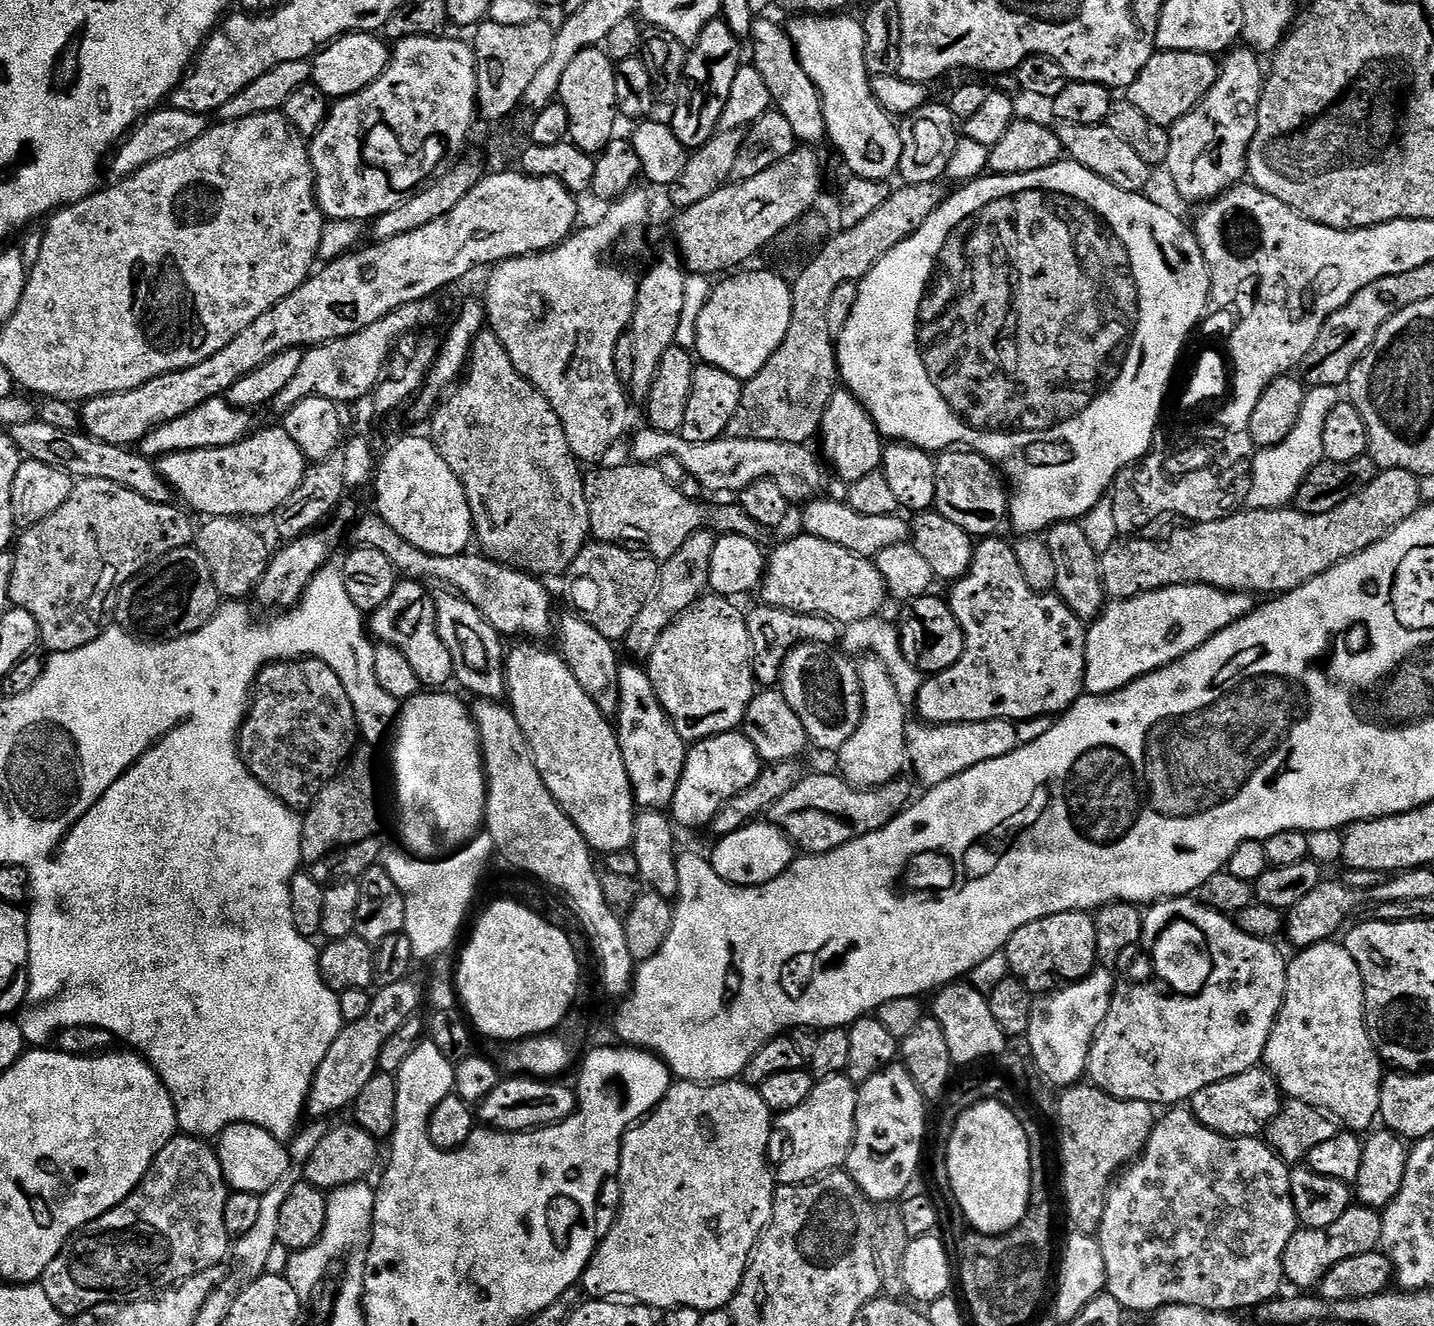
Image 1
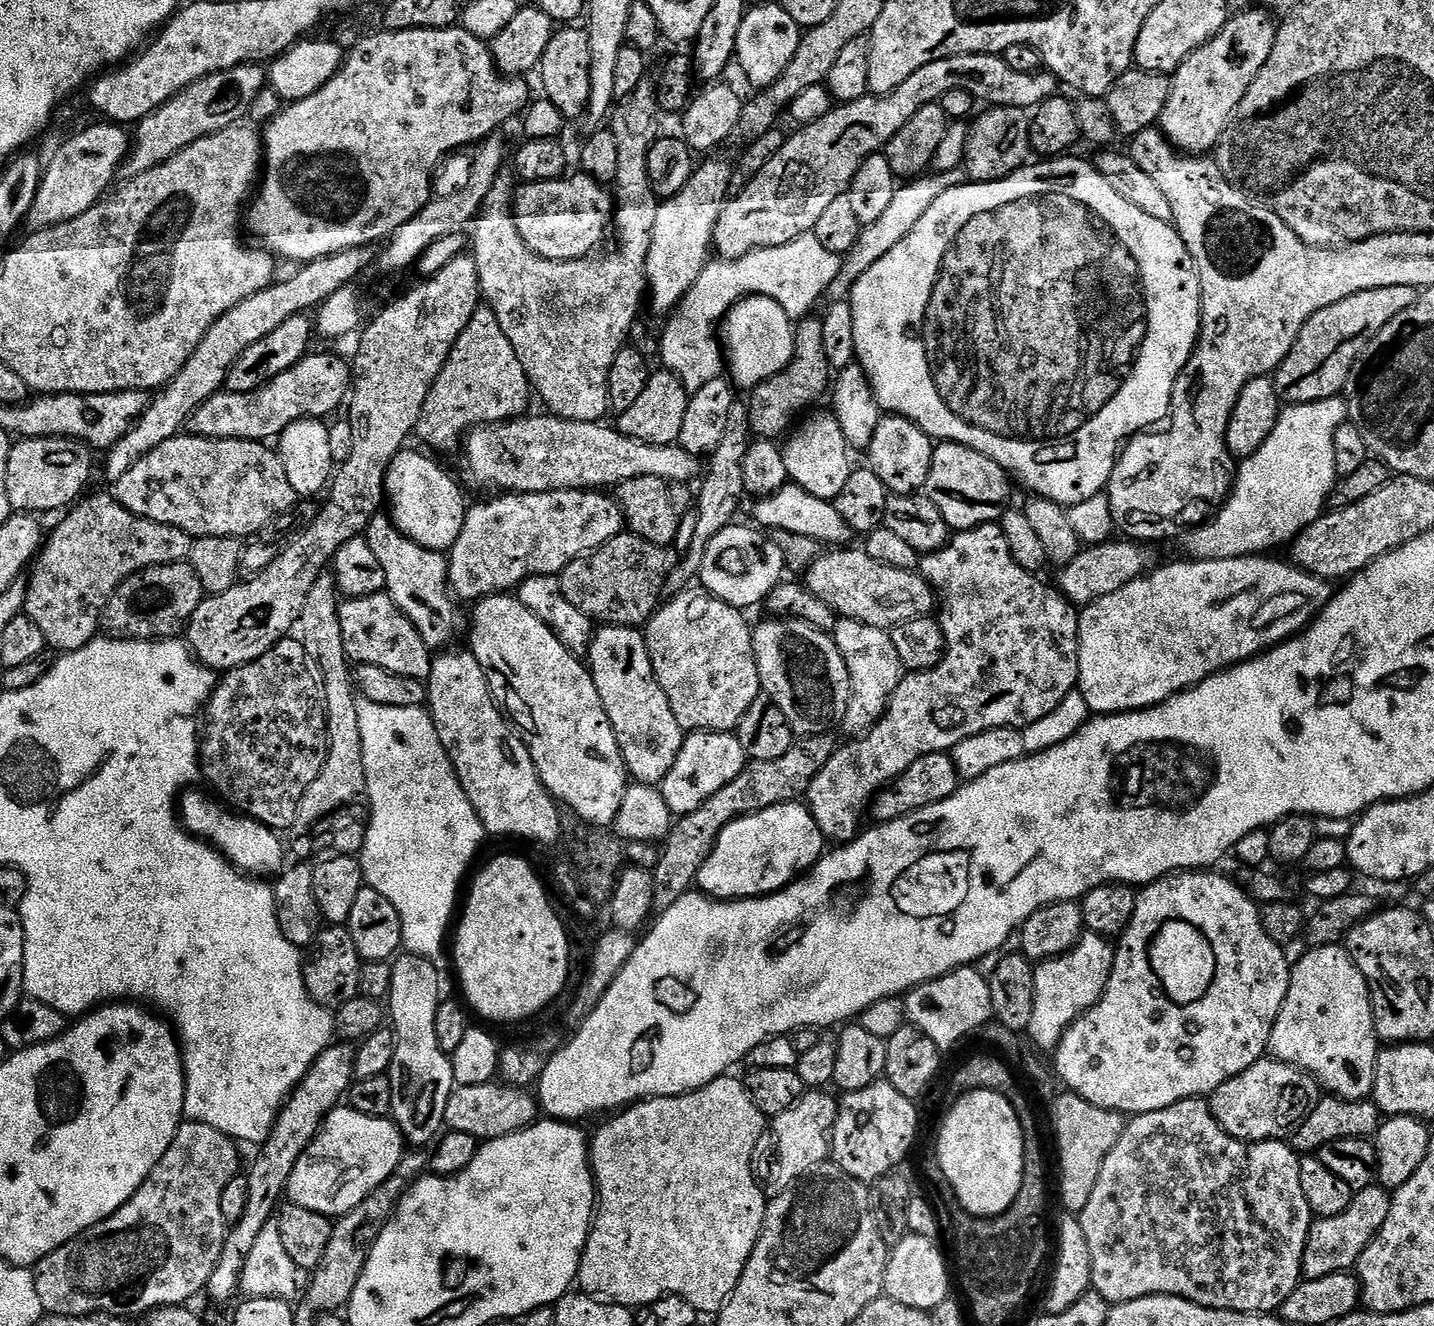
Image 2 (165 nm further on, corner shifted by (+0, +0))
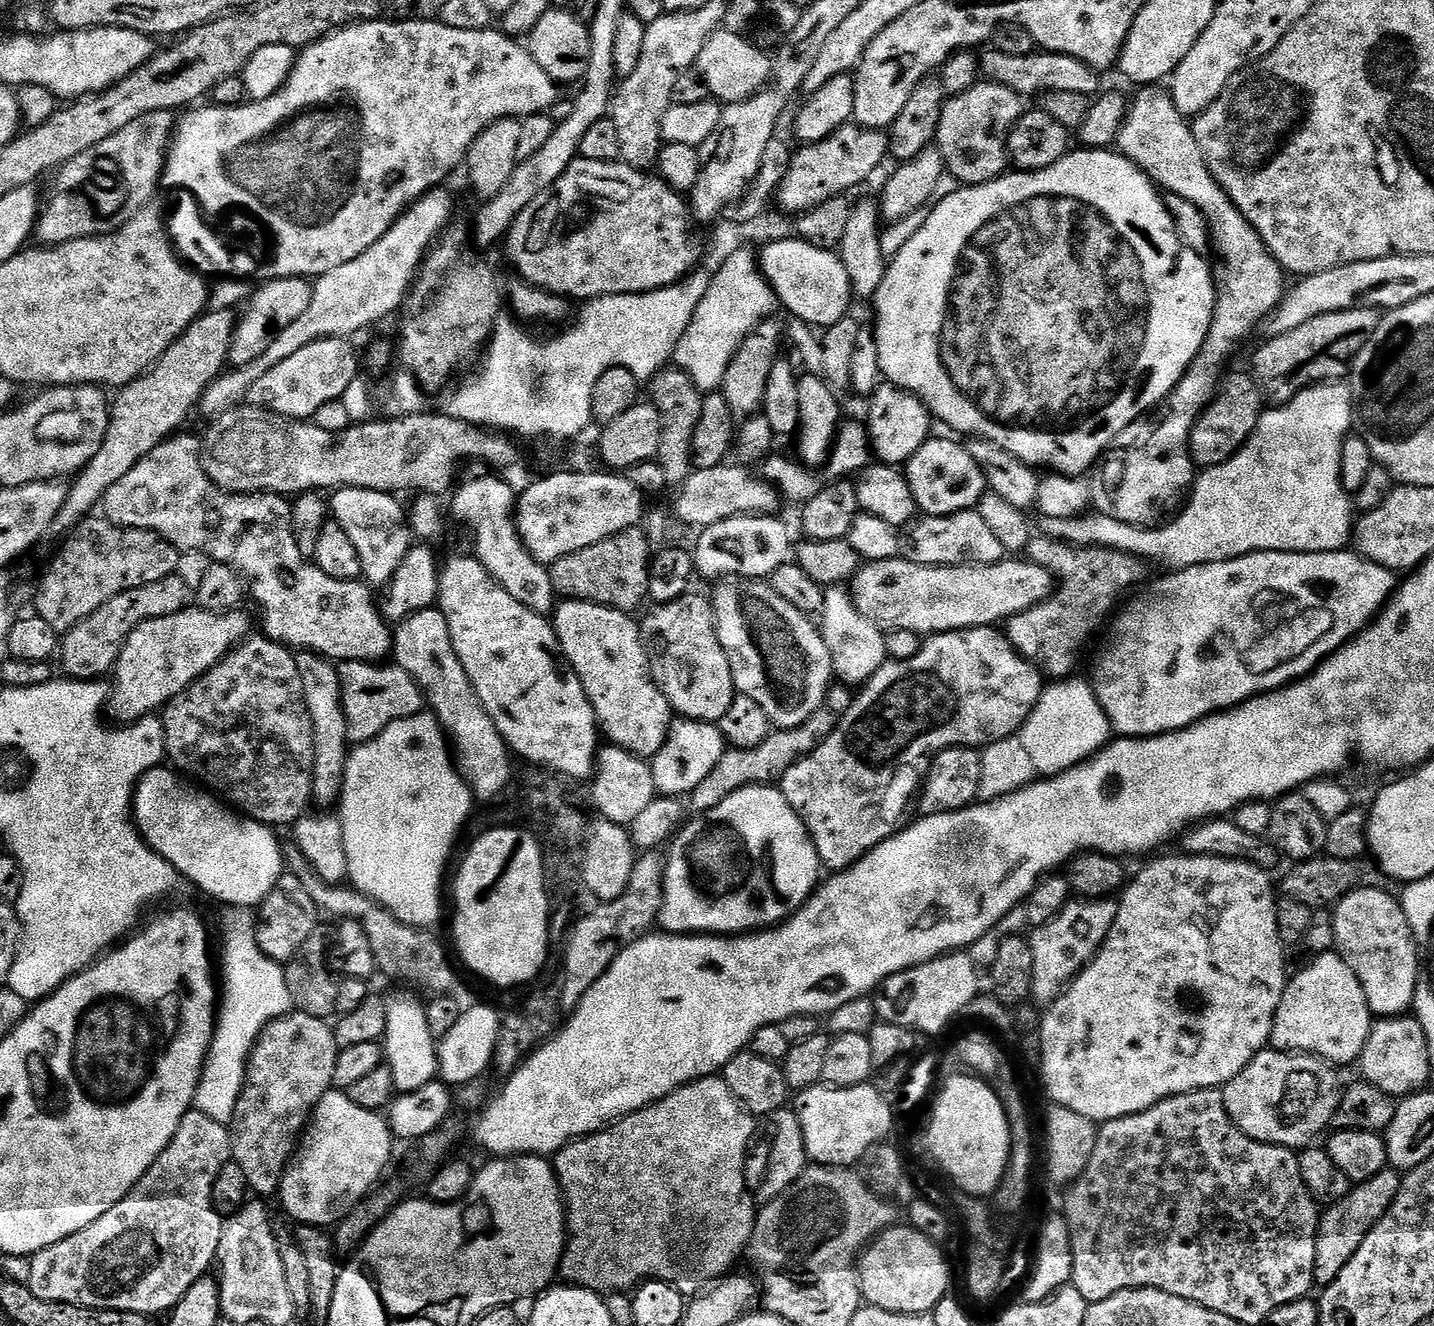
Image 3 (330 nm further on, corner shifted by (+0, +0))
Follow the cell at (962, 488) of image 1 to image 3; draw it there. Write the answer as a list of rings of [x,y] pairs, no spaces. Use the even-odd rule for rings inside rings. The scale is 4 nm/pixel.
[[[936,439],[927,440],[922,450],[918,450],[918,454],[914,454],[906,465],[908,485],[916,499],[917,509],[926,516],[949,516],[973,511],[989,491],[983,470],[963,443]]]

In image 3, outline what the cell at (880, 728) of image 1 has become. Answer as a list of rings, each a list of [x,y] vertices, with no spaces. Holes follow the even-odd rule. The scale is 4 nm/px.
[[[832,586],[824,593],[824,611],[818,627],[824,634],[826,650],[830,650],[835,679],[844,686],[863,686],[889,659],[885,633],[874,626],[854,606],[849,589]]]

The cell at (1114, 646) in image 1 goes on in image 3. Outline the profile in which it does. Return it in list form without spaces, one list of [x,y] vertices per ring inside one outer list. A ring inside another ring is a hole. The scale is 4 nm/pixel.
[[[1355,550],[1251,552],[1242,558],[1202,566],[1190,566],[1172,570],[1169,573],[1169,576],[1164,576],[1161,580],[1154,581],[1155,579],[1153,579],[1147,585],[1148,592],[1142,593],[1137,600],[1129,599],[1115,613],[1114,619],[1107,625],[1107,628],[1109,627],[1108,641],[1101,646],[1100,653],[1097,654],[1096,661],[1092,664],[1090,683],[1094,694],[1106,714],[1109,724],[1124,738],[1162,736],[1167,732],[1178,732],[1183,728],[1189,728],[1191,724],[1197,724],[1199,720],[1213,716],[1216,712],[1225,712],[1227,708],[1237,708],[1239,704],[1244,704],[1247,700],[1253,700],[1254,697],[1262,696],[1265,692],[1276,692],[1278,689],[1286,687],[1287,684],[1293,684],[1294,681],[1302,679],[1303,676],[1309,676],[1327,656],[1333,656],[1343,644],[1347,644],[1353,636],[1363,632],[1380,615],[1384,605],[1392,599],[1392,594],[1398,587],[1397,573],[1370,562]]]

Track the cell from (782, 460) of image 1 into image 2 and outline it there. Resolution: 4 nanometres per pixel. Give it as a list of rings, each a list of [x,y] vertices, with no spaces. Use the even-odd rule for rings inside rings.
[[[525,414],[515,420],[485,424],[467,433],[462,444],[465,478],[476,488],[500,488],[496,490],[504,494],[515,494],[517,492],[561,492],[562,490],[608,490],[608,487],[611,489],[634,478],[688,482],[692,480],[691,476],[701,475],[701,461],[686,450],[682,450],[679,443],[654,446],[622,434],[619,427],[607,428],[607,423],[604,422],[594,424],[570,422],[560,416],[543,415]]]

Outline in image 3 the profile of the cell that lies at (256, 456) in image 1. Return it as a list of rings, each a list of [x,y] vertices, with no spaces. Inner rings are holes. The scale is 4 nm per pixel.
[[[176,434],[165,440],[150,454],[146,454],[146,458],[139,460],[134,466],[134,470],[130,470],[130,474],[124,475],[119,482],[114,482],[114,486],[110,486],[110,490],[106,490],[102,501],[103,519],[107,520],[109,524],[117,524],[120,528],[141,528],[147,532],[153,532],[161,536],[166,542],[173,544],[175,548],[201,552],[203,556],[208,557],[209,561],[225,564],[226,567],[232,569],[233,573],[239,573],[246,581],[247,591],[250,594],[252,591],[252,596],[256,599],[257,606],[260,607],[260,624],[264,627],[263,635],[267,639],[274,640],[278,644],[286,644],[293,650],[319,653],[332,662],[361,660],[363,664],[371,664],[373,662],[387,661],[392,656],[392,637],[394,632],[390,627],[389,621],[384,619],[381,609],[377,607],[378,600],[372,597],[374,595],[373,589],[363,579],[339,580],[338,578],[330,578],[321,568],[317,568],[315,563],[302,556],[301,551],[298,550],[298,546],[295,544],[294,530],[290,522],[292,504],[285,497],[277,496],[274,492],[254,492],[251,494],[222,492],[202,467],[201,437],[184,435]]]

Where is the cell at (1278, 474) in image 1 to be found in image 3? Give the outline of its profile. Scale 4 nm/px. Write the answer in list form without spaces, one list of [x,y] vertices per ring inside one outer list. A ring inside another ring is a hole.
[[[1344,382],[1317,384],[1315,388],[1305,388],[1303,392],[1299,392],[1289,404],[1269,407],[1264,415],[1261,416],[1254,434],[1245,442],[1244,449],[1237,456],[1231,456],[1225,464],[1219,464],[1213,468],[1201,471],[1195,479],[1190,497],[1183,505],[1182,511],[1184,510],[1184,513],[1177,520],[1170,521],[1171,519],[1169,519],[1163,526],[1141,526],[1138,524],[1123,524],[1103,514],[1085,514],[1083,516],[1075,516],[1074,518],[1040,516],[1037,519],[1038,522],[1035,521],[1034,528],[1041,536],[1051,540],[1060,540],[1064,544],[1073,544],[1075,548],[1113,548],[1131,556],[1139,556],[1145,562],[1161,560],[1164,564],[1172,564],[1168,566],[1176,570],[1189,568],[1190,566],[1213,564],[1214,562],[1226,562],[1234,558],[1242,558],[1251,552],[1338,552],[1347,549],[1354,536],[1354,504],[1350,499],[1349,493],[1345,492],[1342,486],[1342,478],[1340,477],[1342,446],[1344,445],[1344,439],[1350,435],[1353,428],[1351,387]]]

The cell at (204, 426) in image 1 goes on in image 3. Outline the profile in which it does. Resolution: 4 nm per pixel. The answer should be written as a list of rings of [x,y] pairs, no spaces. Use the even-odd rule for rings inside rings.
[[[332,337],[304,346],[302,350],[291,358],[286,358],[278,366],[274,366],[269,373],[264,374],[248,391],[247,401],[254,406],[266,407],[269,412],[280,416],[290,417],[292,420],[310,420],[321,410],[328,401],[343,399],[346,390],[359,377],[358,356],[347,337]]]

